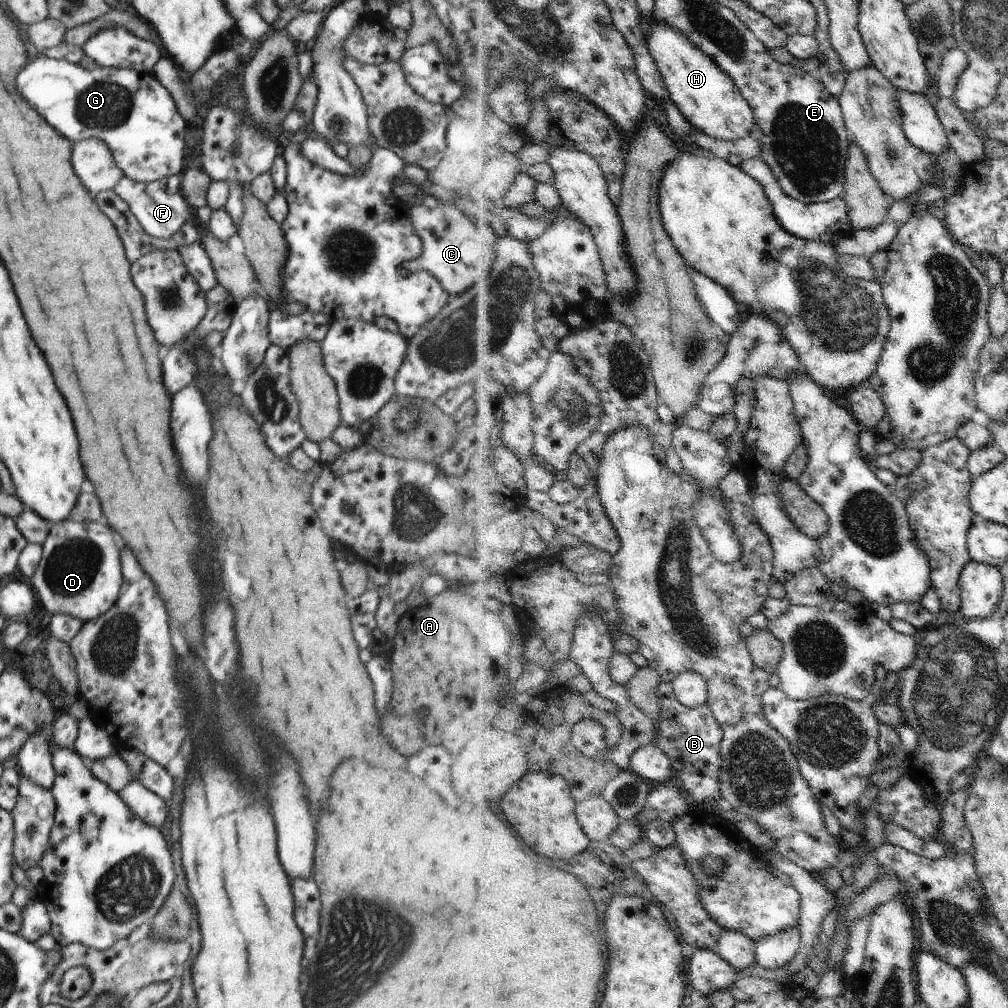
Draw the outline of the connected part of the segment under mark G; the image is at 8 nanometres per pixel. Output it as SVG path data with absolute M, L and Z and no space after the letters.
M52 57L36 58L36 60L30 60L24 68L20 68L20 72L16 76L16 84L18 84L20 94L28 100L28 104L34 106L38 110L38 114L44 114L44 118L50 122L50 126L54 126L62 136L66 134L68 140L76 142L76 140L80 141L96 137L100 138L102 142L106 142L106 146L110 148L116 164L126 178L131 178L134 182L149 183L172 175L181 175L182 168L184 168L184 156L186 156L186 152L184 152L184 148L186 148L186 120L178 110L175 99L172 98L171 94L168 94L167 90L162 88L159 79L156 78L154 73L136 72L136 70L128 69L127 67L110 68L100 65L94 70L89 70L64 59L53 59Z

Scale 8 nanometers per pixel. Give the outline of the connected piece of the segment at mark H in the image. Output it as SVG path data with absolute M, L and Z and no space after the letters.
M656 18L652 19L652 30L648 36L648 46L666 78L670 98L693 129L726 142L736 142L750 136L752 125L757 123L755 110L732 75L726 74L712 55L696 46L684 32Z

